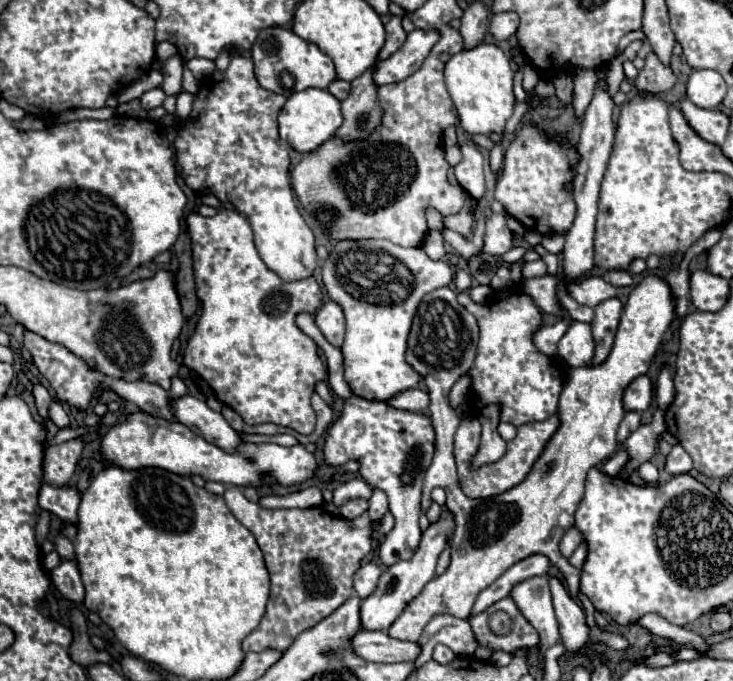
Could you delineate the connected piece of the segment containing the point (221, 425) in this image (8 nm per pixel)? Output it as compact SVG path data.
M184 396L180 400L172 400L172 406L176 418L196 434L202 434L206 442L214 442L214 446L226 452L236 452L244 444L242 436L224 420L220 412L212 410L206 400Z

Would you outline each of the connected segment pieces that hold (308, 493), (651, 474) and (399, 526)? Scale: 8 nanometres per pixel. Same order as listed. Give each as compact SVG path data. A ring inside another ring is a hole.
M304 488L288 496L266 496L260 504L264 508L312 508L322 506L322 494L318 488Z
M650 462L642 464L642 466L638 468L638 474L640 474L640 476L642 476L642 480L644 480L644 482L648 482L648 484L652 484L652 482L656 482L656 480L658 480L658 468L656 468L654 464L650 464Z
M350 396L344 402L342 416L328 430L324 444L326 462L336 466L360 458L362 478L368 480L370 486L384 490L390 498L390 512L396 524L378 548L378 556L386 566L392 566L400 560L410 560L420 544L420 496L424 472L434 456L434 442L434 430L428 414L396 410L384 402L364 400L360 396Z

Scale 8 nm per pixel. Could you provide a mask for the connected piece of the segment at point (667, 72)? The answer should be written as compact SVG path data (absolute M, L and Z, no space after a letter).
M652 52L646 56L646 66L636 76L634 86L638 92L644 92L644 94L662 94L662 92L672 90L676 80L678 78L672 72L672 68L662 64L660 58Z

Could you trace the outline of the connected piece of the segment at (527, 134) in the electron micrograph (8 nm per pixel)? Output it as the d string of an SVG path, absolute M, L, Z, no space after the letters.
M524 124L506 150L504 168L496 180L494 198L526 228L534 228L540 234L566 234L574 220L576 206L572 200L572 192L564 190L564 182L570 182L574 178L574 170L570 170L570 164L576 162L576 148L564 148L560 144L548 142L538 128Z

